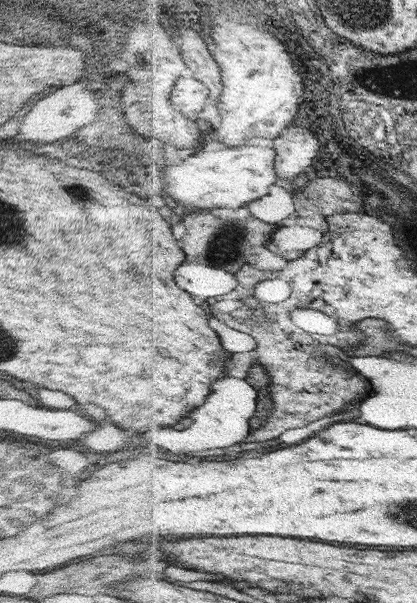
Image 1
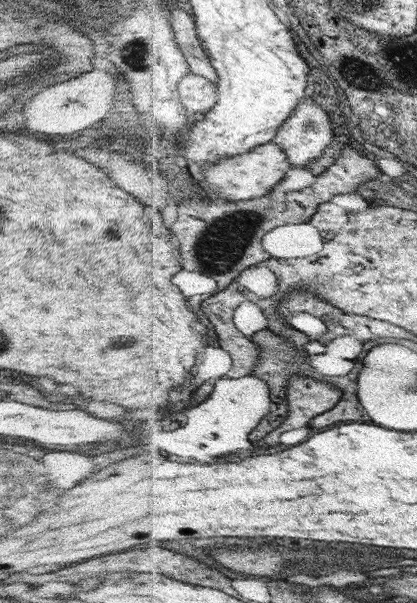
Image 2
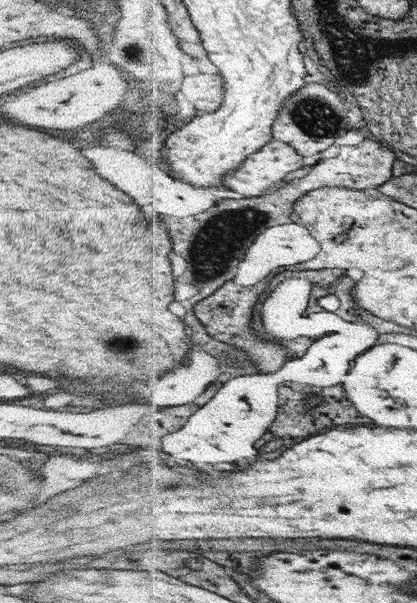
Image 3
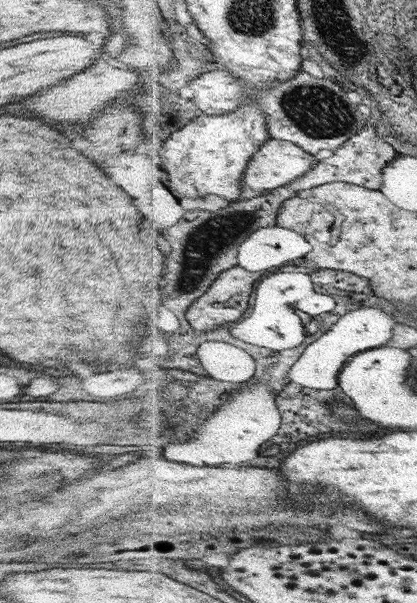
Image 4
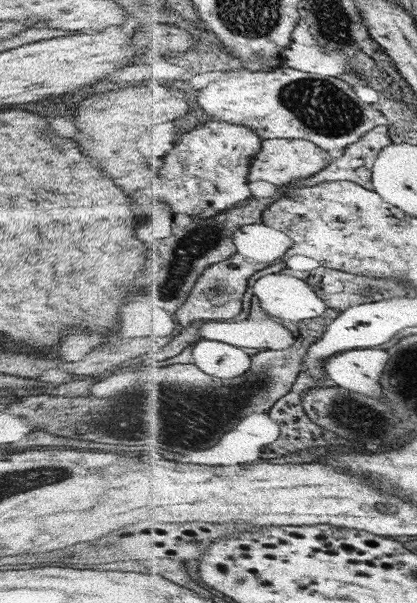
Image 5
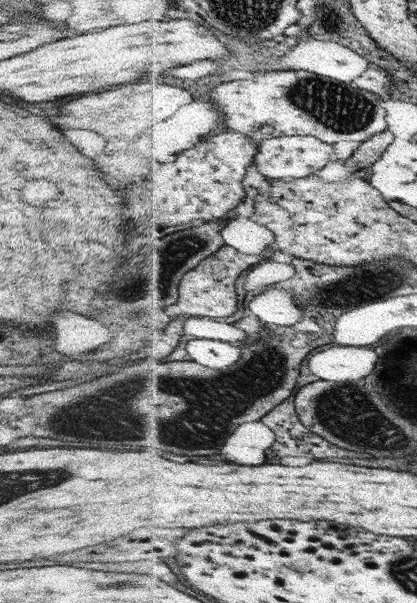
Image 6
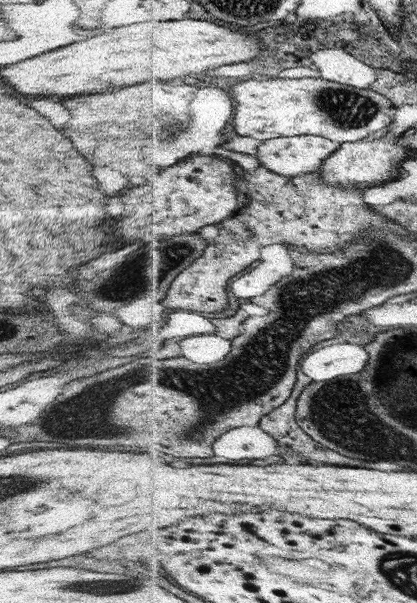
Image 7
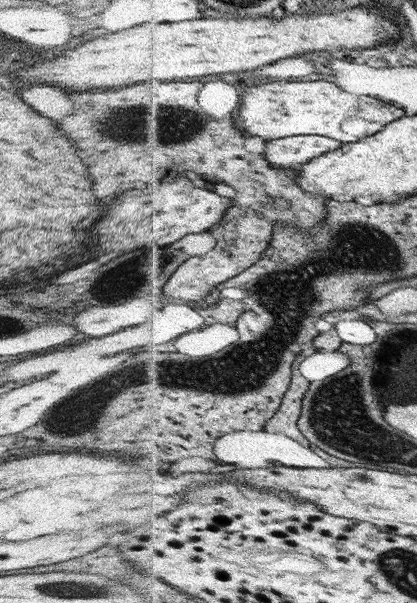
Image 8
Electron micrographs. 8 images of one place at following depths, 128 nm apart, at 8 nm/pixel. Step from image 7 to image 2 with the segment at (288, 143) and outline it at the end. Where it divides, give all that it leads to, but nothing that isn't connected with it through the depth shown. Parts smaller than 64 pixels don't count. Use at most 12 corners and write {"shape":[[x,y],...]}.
{"shape":[[275,140],[208,166],[228,201],[271,195],[293,162]]}

